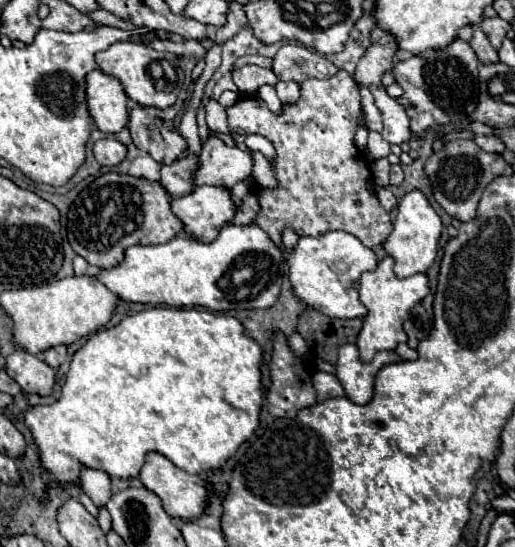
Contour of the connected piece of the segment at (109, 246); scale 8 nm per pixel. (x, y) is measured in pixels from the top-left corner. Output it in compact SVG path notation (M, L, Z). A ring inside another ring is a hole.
M106 173L94 179L78 195L78 199L70 205L70 211L68 211L68 241L72 249L80 257L84 257L90 265L96 265L100 269L112 267L118 261L122 261L124 249L130 245L160 245L170 241L180 231L182 231L182 223L170 211L170 197L166 195L160 183L148 181L148 179L136 179L120 173Z

